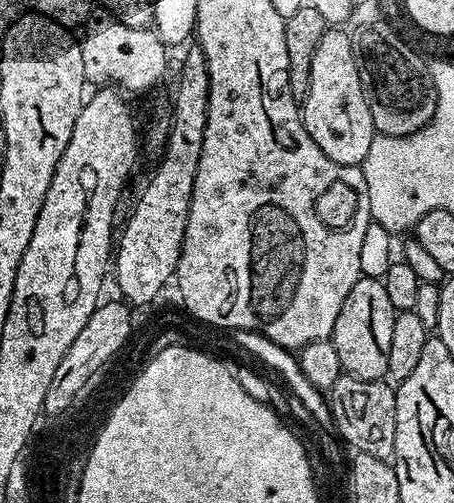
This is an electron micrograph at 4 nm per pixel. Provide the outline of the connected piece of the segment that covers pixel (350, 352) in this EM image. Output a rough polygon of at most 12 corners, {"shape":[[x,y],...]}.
{"shape":[[382,278],[349,289],[330,340],[346,374],[387,375],[397,312]]}

